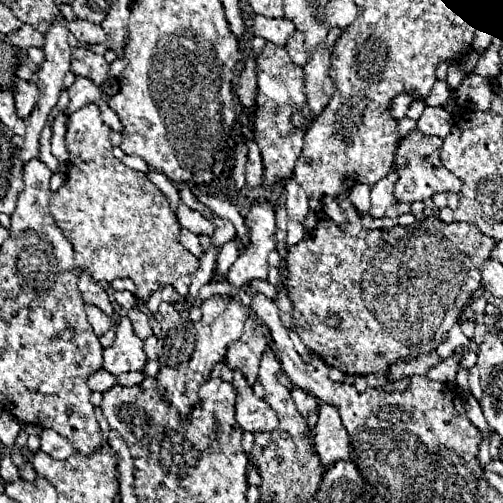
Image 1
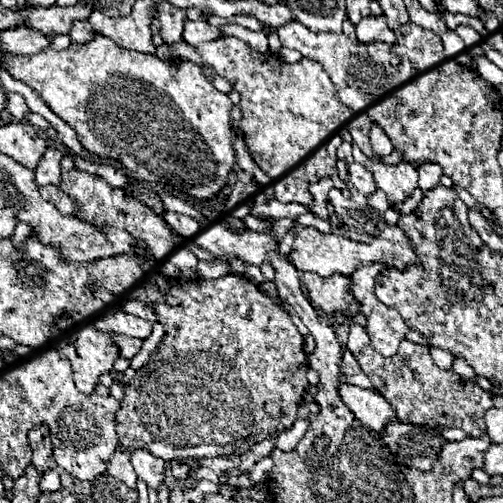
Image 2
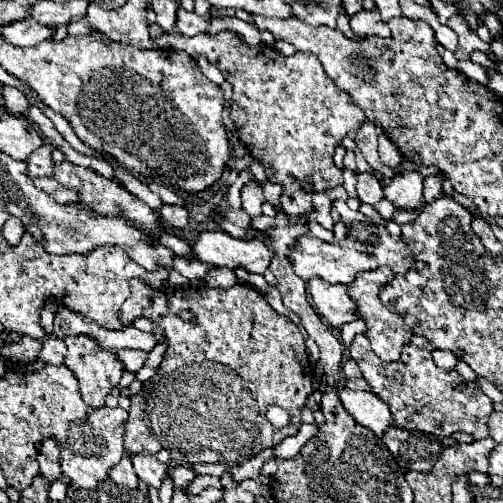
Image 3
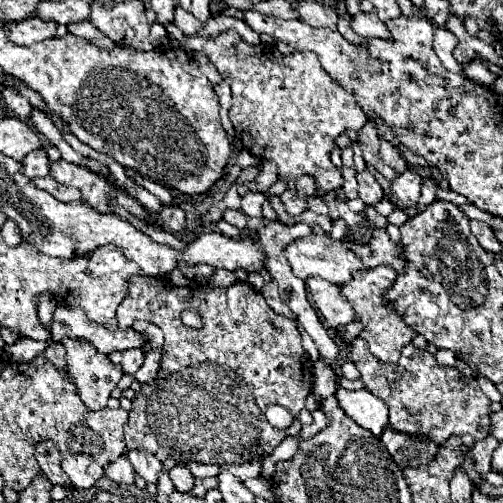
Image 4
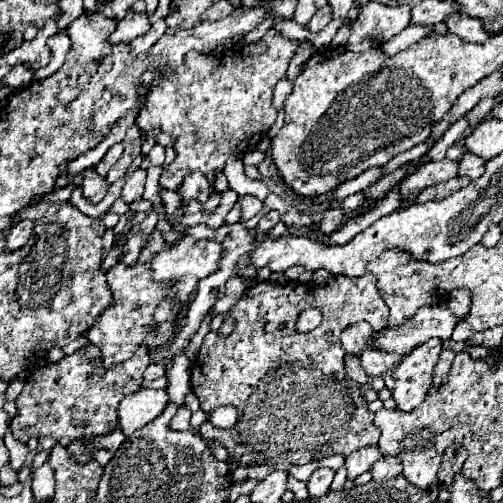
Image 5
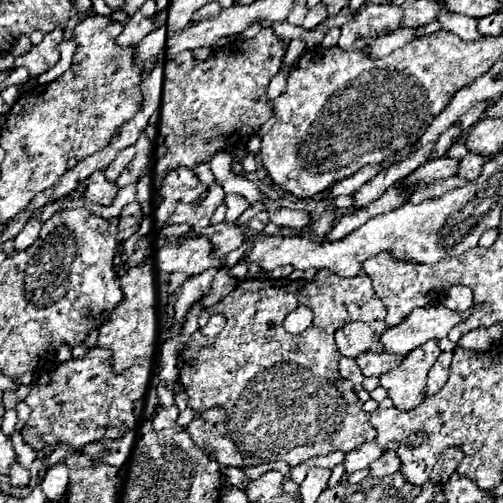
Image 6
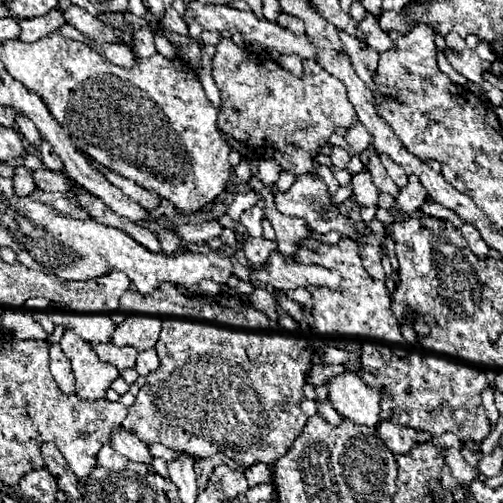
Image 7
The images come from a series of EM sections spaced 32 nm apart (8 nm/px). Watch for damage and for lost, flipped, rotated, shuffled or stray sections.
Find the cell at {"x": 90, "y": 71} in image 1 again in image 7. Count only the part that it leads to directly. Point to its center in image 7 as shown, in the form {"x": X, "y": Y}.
{"x": 158, "y": 0}

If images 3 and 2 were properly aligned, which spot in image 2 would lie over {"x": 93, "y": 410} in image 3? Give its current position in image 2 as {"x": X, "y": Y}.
{"x": 86, "y": 399}

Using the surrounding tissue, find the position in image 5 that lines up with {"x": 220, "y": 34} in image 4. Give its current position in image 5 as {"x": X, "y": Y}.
{"x": 282, "y": 34}

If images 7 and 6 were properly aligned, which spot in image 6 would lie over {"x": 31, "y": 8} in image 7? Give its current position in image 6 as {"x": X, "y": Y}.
{"x": 466, "y": 5}

